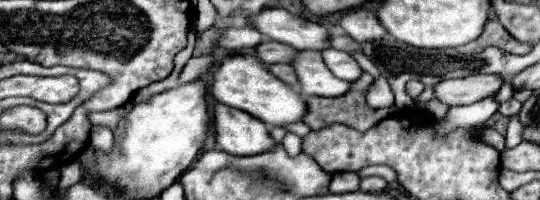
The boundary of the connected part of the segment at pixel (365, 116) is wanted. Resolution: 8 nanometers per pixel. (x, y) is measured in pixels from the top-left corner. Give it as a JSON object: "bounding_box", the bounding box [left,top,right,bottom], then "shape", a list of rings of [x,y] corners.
{"bounding_box":[304,72,392,132],"shape":[[[364,72],[360,76],[360,80],[356,80],[352,84],[352,88],[348,90],[348,94],[344,94],[344,96],[340,96],[336,100],[334,98],[306,98],[306,102],[308,102],[308,114],[306,114],[304,122],[312,130],[322,130],[324,126],[330,126],[330,124],[344,124],[344,126],[350,126],[350,128],[356,128],[356,130],[364,128],[362,132],[366,132],[368,128],[376,126],[380,120],[392,116],[392,112],[378,112],[378,110],[374,110],[374,108],[370,108],[366,104],[366,92],[368,92],[370,84],[372,84],[372,76],[368,72]]]}

